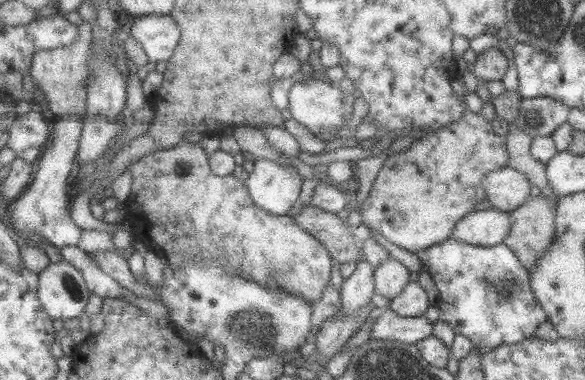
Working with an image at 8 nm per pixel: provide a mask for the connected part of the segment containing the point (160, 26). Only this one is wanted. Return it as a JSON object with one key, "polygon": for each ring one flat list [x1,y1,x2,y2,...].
{"polygon":[[172,16,138,17,131,30,148,54,151,62,169,62,182,40,182,27]]}

